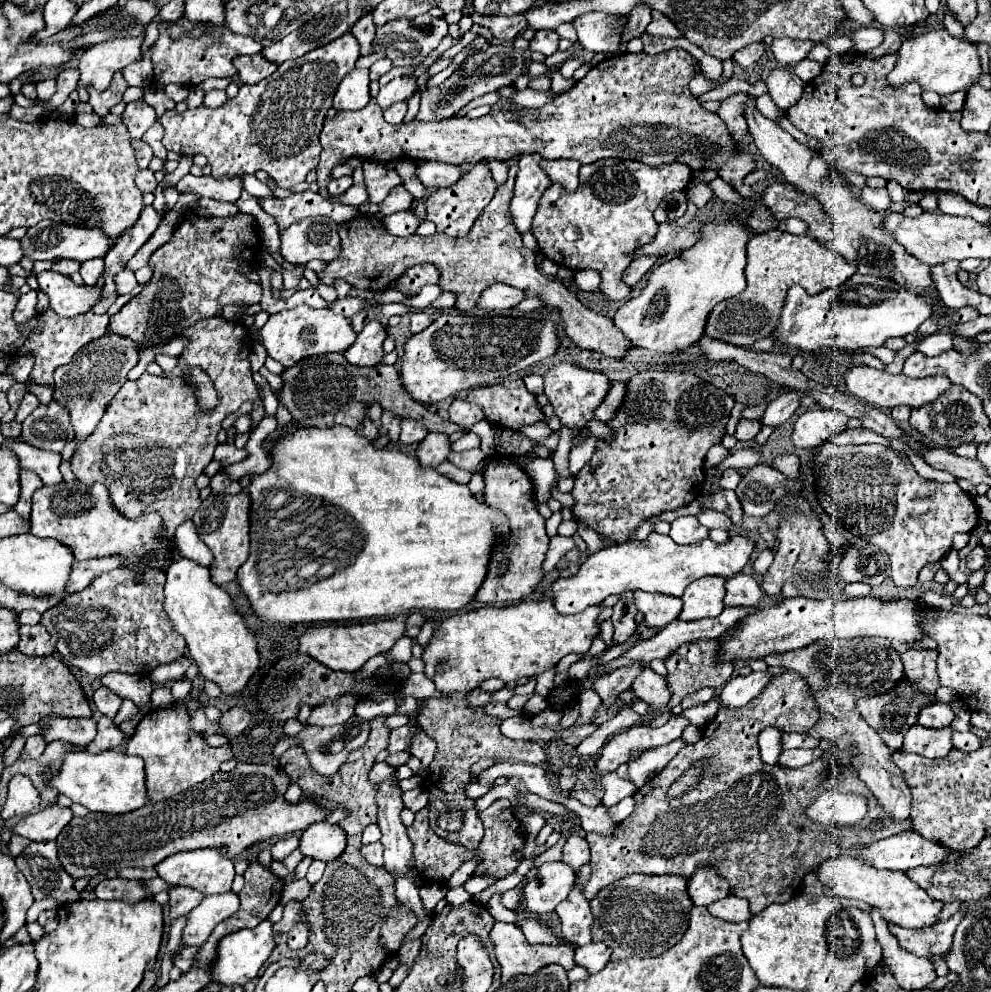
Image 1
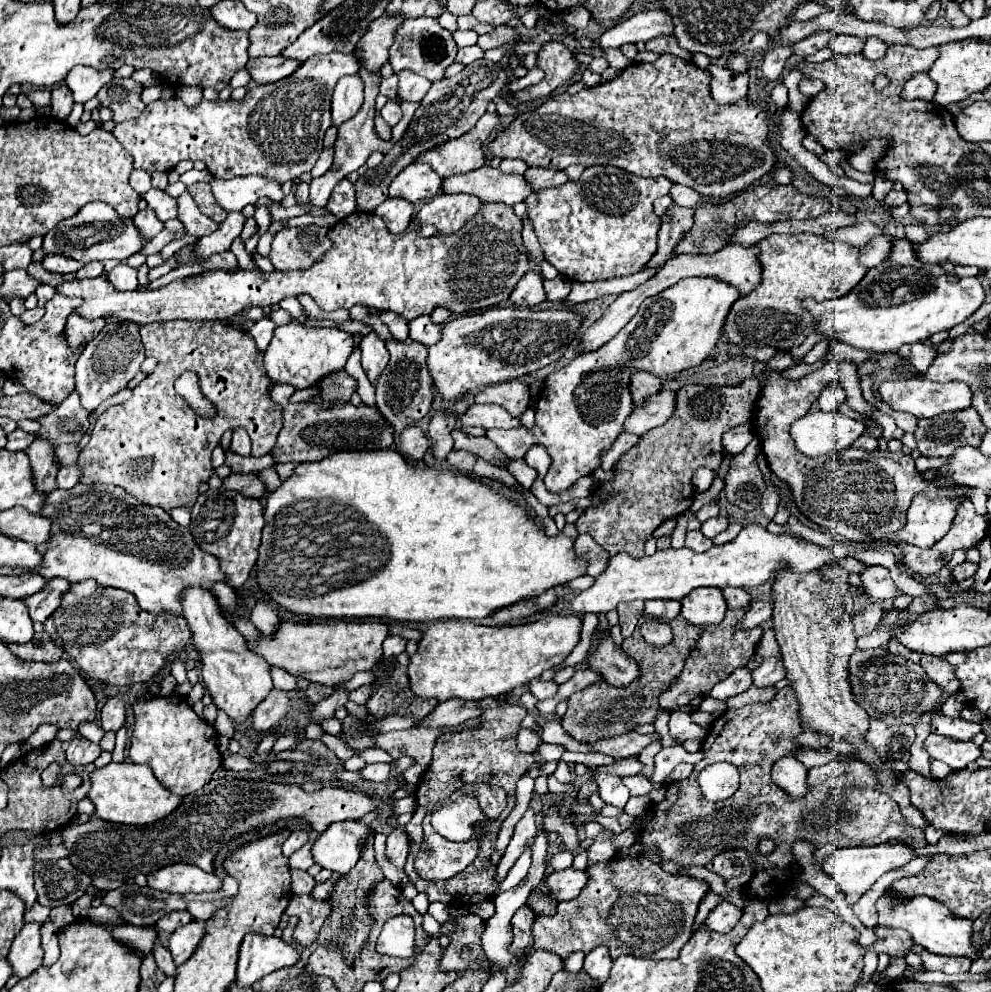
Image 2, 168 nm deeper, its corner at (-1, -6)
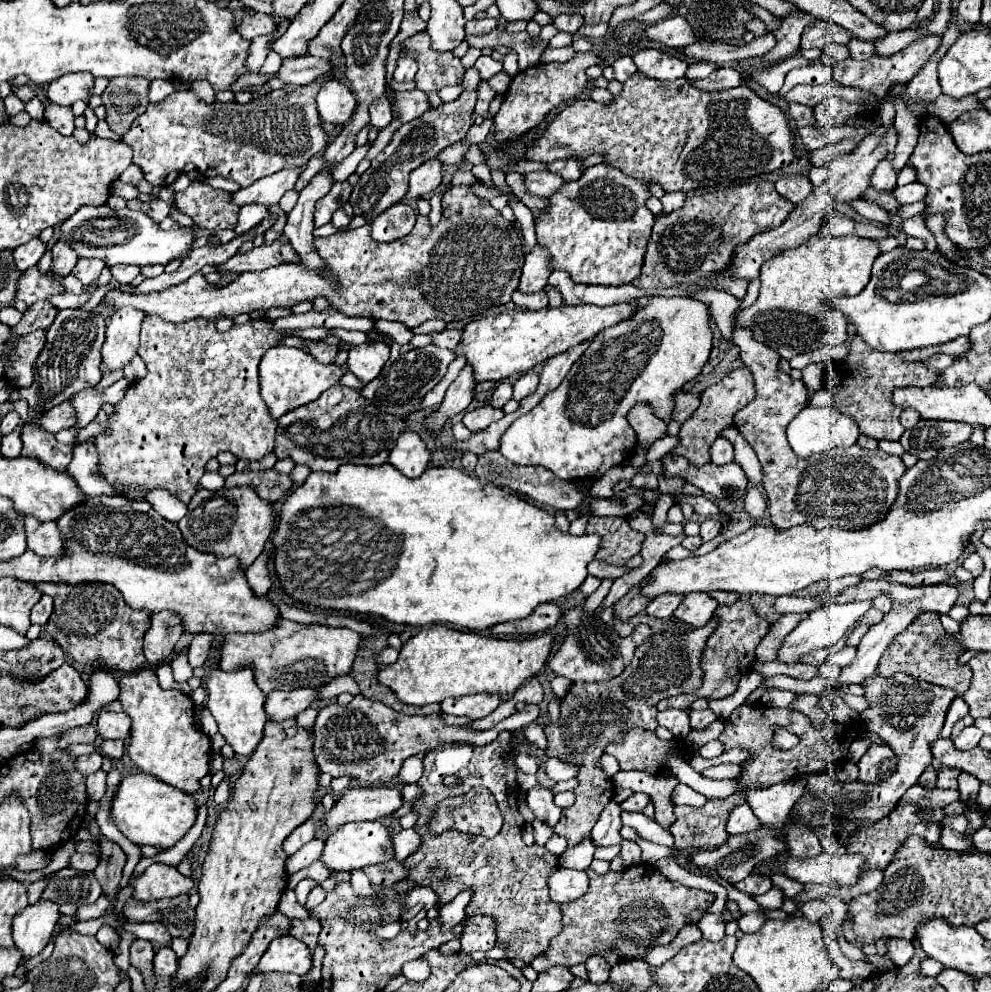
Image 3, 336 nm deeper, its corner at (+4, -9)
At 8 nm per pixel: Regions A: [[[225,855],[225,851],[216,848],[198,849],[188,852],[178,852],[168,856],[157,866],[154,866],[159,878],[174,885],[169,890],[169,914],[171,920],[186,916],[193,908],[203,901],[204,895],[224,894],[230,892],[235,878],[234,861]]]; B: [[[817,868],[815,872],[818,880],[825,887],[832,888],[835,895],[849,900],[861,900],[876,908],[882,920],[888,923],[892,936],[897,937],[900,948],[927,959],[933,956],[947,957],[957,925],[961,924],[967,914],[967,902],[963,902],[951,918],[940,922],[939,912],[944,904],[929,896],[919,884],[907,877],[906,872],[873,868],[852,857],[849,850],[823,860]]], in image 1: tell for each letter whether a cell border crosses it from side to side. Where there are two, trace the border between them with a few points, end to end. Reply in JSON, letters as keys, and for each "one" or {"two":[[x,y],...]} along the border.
{"A":{"two":[[174,885],[191,886],[204,894]]},"B":{"two":[[939,922],[918,929],[905,928],[895,923],[888,923]]}}

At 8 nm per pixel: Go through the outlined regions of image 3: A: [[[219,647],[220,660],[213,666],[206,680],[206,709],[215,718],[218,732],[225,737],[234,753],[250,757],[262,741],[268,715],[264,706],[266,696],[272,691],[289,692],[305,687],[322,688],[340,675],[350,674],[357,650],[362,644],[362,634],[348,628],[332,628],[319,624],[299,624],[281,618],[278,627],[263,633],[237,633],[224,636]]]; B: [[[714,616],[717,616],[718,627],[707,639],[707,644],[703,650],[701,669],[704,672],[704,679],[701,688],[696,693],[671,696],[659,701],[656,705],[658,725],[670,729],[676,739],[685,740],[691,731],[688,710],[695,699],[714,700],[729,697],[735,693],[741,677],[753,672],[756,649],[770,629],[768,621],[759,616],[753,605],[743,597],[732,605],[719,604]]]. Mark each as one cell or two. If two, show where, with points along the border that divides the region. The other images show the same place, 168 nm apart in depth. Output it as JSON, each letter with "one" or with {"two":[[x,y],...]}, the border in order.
{"A":{"two":[[216,665],[226,671],[235,671],[246,666],[252,673],[254,683],[265,696]]},"B":{"two":[[687,710],[670,707],[658,712]]}}

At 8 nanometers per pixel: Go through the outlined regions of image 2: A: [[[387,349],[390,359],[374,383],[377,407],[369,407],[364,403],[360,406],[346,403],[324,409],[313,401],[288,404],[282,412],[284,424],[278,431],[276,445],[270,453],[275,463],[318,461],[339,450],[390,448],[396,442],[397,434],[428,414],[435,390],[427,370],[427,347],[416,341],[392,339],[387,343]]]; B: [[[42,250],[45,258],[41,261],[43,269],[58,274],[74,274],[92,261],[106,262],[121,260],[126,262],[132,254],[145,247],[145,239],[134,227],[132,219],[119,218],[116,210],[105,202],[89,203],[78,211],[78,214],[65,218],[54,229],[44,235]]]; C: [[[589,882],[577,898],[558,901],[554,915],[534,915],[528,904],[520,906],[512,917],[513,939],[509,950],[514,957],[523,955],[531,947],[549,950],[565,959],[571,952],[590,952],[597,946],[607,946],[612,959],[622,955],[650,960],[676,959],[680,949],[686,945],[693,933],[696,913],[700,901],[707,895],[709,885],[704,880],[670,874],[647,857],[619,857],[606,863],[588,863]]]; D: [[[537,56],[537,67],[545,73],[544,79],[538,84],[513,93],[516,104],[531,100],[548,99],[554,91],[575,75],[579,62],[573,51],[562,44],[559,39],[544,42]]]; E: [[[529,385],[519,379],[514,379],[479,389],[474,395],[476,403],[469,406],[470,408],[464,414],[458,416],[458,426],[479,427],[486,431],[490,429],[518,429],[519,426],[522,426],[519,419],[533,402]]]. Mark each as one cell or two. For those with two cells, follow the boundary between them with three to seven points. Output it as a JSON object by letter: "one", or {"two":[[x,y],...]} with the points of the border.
{"A":{"two":[[377,407],[376,409],[396,434]]},"B":{"two":[[45,256],[56,253],[70,257],[83,264]]},"C":{"two":[[536,916],[531,926],[533,946]]},"D":"one","E":{"two":[[476,403],[497,404],[518,419]]}}

